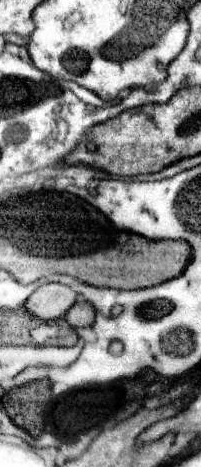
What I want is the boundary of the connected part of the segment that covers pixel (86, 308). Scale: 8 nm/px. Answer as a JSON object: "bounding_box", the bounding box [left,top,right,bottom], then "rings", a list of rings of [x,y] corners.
{"bounding_box":[65,300,95,328],"rings":[[[81,300],[77,304],[73,304],[73,308],[69,308],[65,320],[73,326],[73,328],[81,328],[81,326],[91,326],[95,320],[95,308],[93,304]]]}

